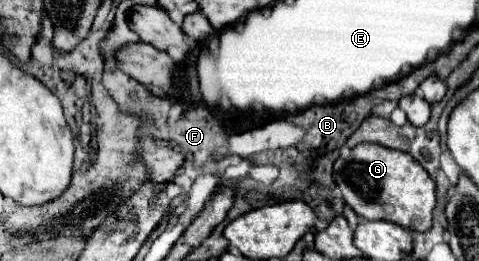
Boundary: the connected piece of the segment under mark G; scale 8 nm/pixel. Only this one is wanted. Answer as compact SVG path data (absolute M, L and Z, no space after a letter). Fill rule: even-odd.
M362 143L352 149L350 161L340 159L334 163L334 183L342 189L346 205L364 219L390 221L410 231L428 231L432 227L436 183L428 171L404 151Z

